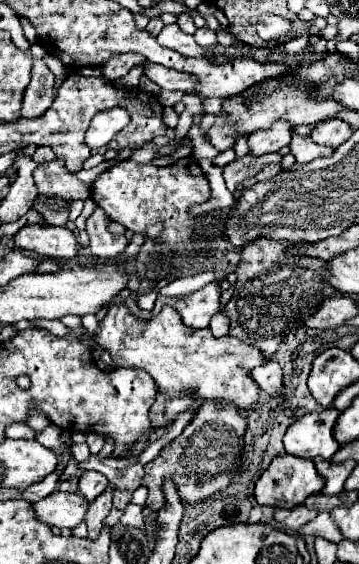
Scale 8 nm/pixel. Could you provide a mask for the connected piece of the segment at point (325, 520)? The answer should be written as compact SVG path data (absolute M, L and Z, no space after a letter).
M321 511L313 521L305 523L301 529L299 529L299 535L315 535L315 537L325 537L333 543L341 541L343 535L337 527L337 523L331 519L331 513L329 511Z

